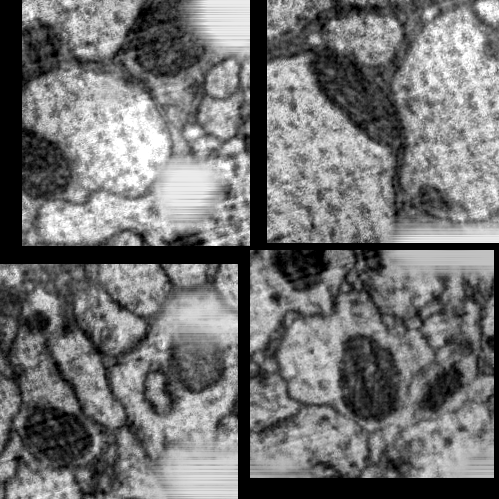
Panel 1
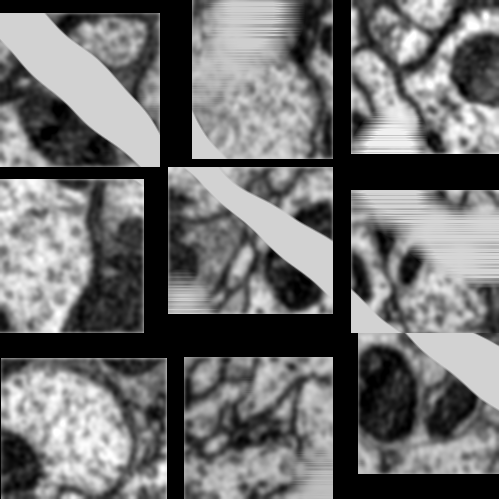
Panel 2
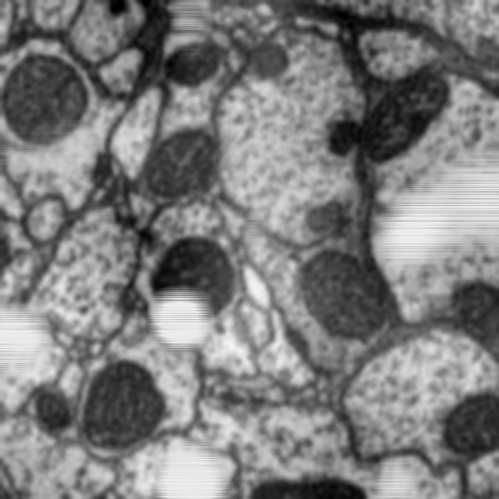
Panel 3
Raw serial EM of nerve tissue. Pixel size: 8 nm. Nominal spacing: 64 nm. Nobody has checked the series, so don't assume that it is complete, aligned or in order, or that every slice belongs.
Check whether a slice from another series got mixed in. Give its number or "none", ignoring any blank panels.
none

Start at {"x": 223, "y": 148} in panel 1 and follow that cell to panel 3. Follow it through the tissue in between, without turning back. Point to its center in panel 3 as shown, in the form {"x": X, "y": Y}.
{"x": 275, "y": 395}

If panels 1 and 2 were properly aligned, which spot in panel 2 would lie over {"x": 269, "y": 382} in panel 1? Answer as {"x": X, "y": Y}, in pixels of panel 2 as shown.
{"x": 279, "y": 442}

